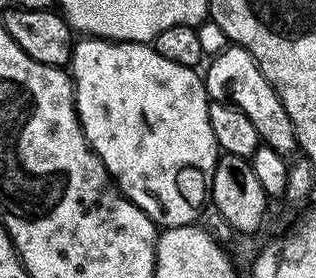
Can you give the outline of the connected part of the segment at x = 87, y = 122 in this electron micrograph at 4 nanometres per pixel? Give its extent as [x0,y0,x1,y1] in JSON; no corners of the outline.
[68,38,220,229]

